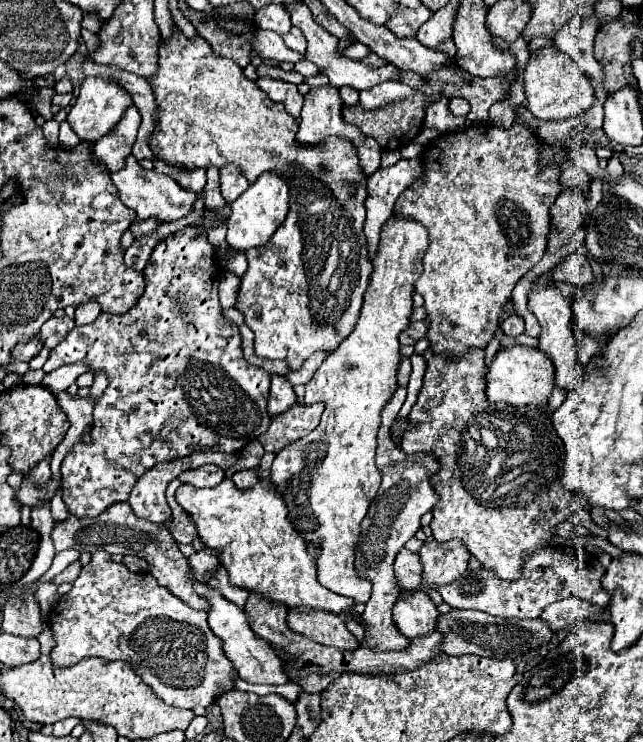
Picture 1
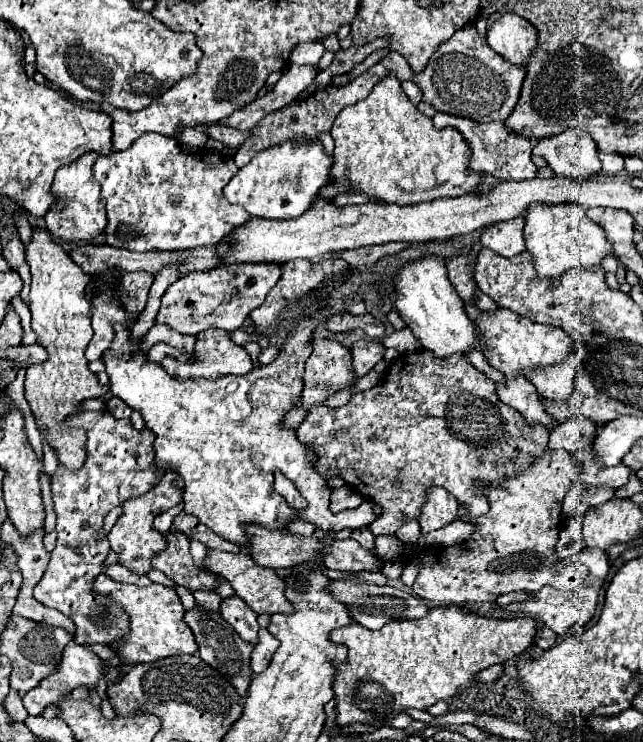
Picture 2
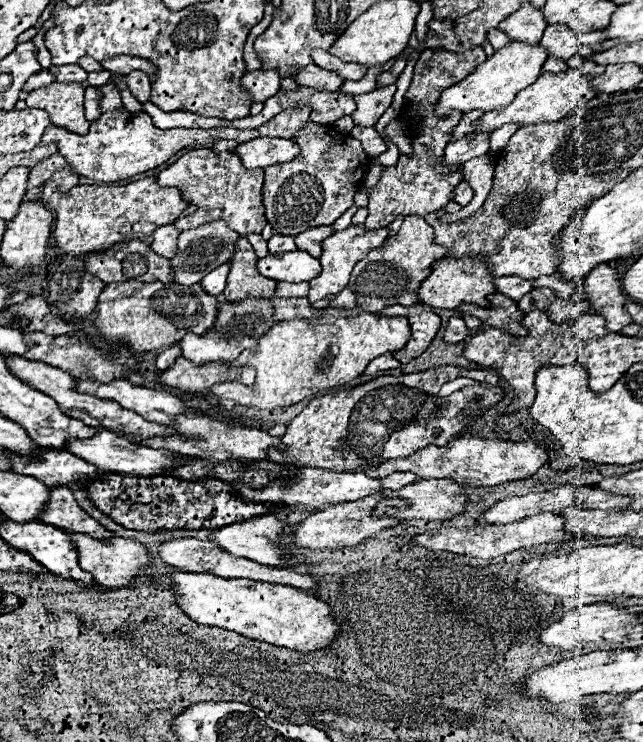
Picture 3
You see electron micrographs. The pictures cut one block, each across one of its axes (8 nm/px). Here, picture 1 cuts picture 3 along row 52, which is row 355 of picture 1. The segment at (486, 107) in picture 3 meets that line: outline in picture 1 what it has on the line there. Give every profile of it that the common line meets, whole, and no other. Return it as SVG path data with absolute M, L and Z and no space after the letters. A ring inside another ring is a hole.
M512 346L500 348L486 372L486 396L490 402L508 402L508 404L544 404L554 388L554 366L550 358L538 350L528 346Z

